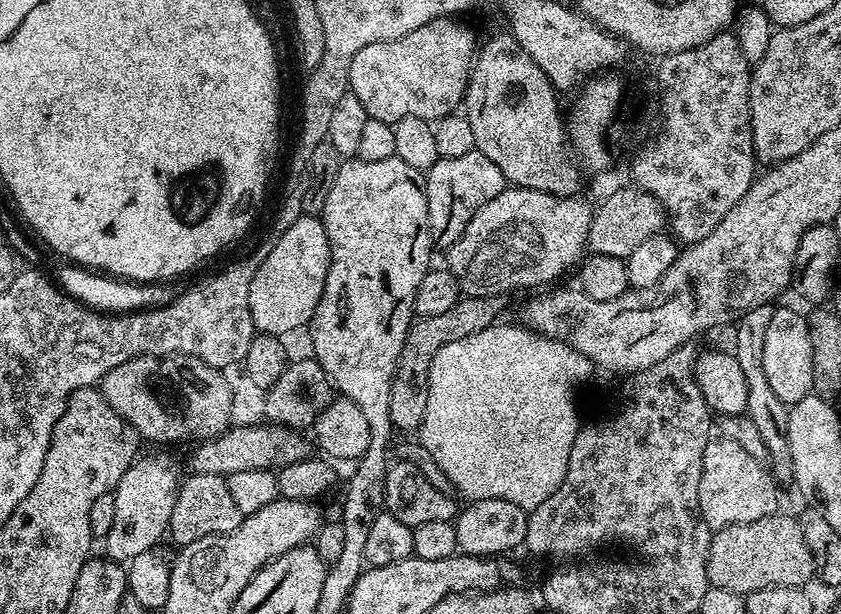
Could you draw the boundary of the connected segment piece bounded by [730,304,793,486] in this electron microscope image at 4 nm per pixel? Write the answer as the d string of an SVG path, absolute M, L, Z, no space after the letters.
M763 304L735 321L736 337L732 340L730 351L735 356L742 374L746 374L746 402L748 403L746 414L753 420L755 428L762 434L762 440L768 451L766 460L770 465L772 479L776 481L777 485L787 484L788 486L793 483L790 442L787 441L789 405L783 404L778 398L778 394L774 394L770 381L766 378L766 369L762 366L766 333L770 327L773 311L772 304Z

